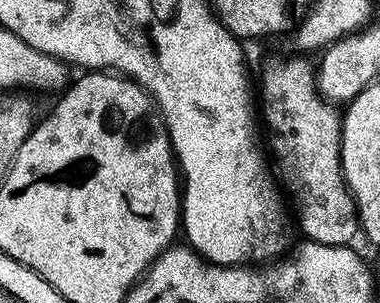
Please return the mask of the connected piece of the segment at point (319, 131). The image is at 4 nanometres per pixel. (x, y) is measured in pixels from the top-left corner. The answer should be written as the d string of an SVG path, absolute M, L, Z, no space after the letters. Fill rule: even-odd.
M276 59L276 60L274 60L273 63L270 64L269 67L265 69L264 76L262 76L260 79L260 91L259 91L259 87L258 87L259 98L260 98L260 95L262 98L264 98L264 111L263 111L263 107L262 107L262 123L263 123L263 126L264 126L264 123L266 126L268 126L268 143L270 146L272 146L273 157L277 159L277 163L276 163L277 168L275 167L275 170L278 172L278 175L279 175L278 170L280 170L281 176L279 175L279 178L282 180L282 183L283 183L282 178L284 178L284 183L286 186L288 186L289 193L292 194L292 203L294 206L296 206L296 215L298 218L300 218L300 227L302 230L305 231L306 234L308 234L305 236L307 236L307 238L309 240L311 240L311 242L314 242L314 243L321 243L322 245L334 245L335 247L342 247L342 246L351 244L353 242L351 239L354 238L355 235L358 235L358 220L356 217L356 205L355 205L355 203L352 202L352 195L348 191L347 187L345 187L345 185L344 185L344 174L342 173L342 165L340 164L340 124L342 122L342 115L341 115L341 112L339 110L337 110L337 108L335 106L333 106L333 104L329 103L327 99L322 98L319 91L317 91L317 89L316 89L316 72L317 72L317 68L315 66L313 66L313 64L311 67L311 65L308 64L307 61L304 59Z

